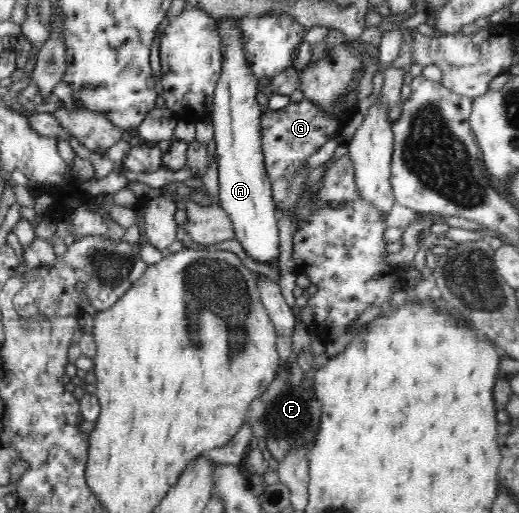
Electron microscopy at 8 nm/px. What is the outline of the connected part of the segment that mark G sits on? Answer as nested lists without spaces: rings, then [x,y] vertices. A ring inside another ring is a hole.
[[[307,99],[291,103],[280,110],[268,110],[262,113],[260,118],[262,156],[273,190],[273,201],[282,209],[282,212],[293,211],[295,218],[292,222],[295,222],[296,230],[299,229],[301,222],[317,209],[315,208],[317,191],[310,194],[304,192],[304,183],[308,176],[308,169],[305,166],[306,158],[319,150],[330,138],[337,138],[343,125],[343,117],[345,115],[340,116],[340,111],[335,114],[335,117],[324,117],[322,109]]]

